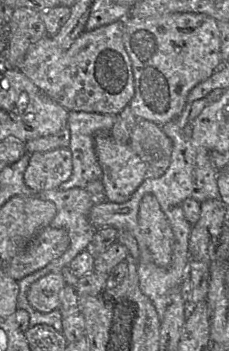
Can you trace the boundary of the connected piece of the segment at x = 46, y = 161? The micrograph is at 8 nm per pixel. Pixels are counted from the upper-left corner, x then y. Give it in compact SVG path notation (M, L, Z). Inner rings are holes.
M68 147L30 154L25 184L35 192L56 189L72 176L72 153Z

